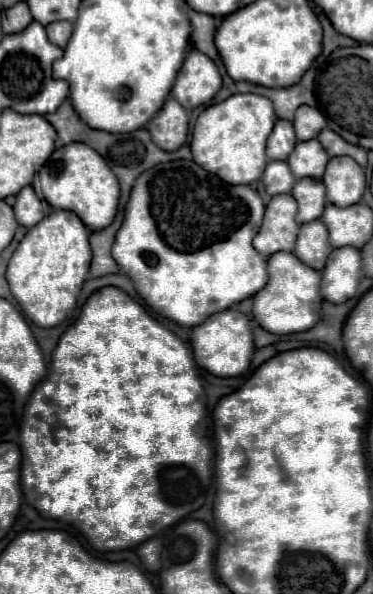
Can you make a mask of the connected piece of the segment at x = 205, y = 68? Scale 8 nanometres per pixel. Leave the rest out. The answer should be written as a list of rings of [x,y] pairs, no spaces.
[[[191,50],[177,74],[171,96],[177,98],[185,110],[193,110],[201,104],[211,102],[221,84],[223,80],[213,60],[199,50]]]

